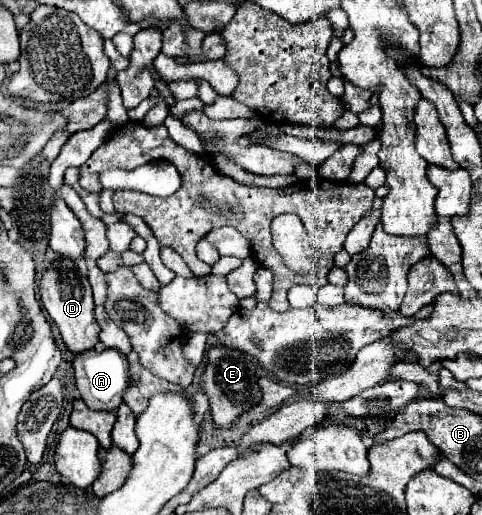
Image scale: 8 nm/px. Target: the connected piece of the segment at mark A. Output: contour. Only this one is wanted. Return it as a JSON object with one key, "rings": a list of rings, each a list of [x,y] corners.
{"rings":[[[89,349],[73,359],[75,367],[75,387],[81,393],[81,399],[87,403],[87,407],[95,411],[117,411],[117,407],[123,403],[123,391],[127,389],[129,381],[129,363],[125,355],[121,355],[117,349]]]}

